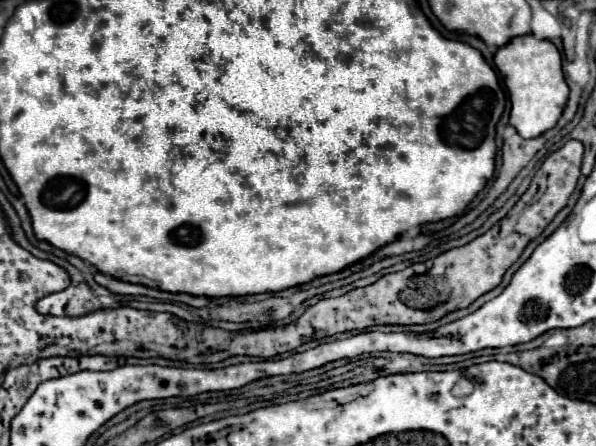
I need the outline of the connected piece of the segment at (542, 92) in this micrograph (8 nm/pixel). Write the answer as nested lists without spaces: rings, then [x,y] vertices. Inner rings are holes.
[[[532,35],[510,39],[494,53],[494,65],[510,93],[510,125],[524,139],[538,137],[552,129],[568,101],[568,85],[562,75],[562,57],[550,41],[536,41]]]

